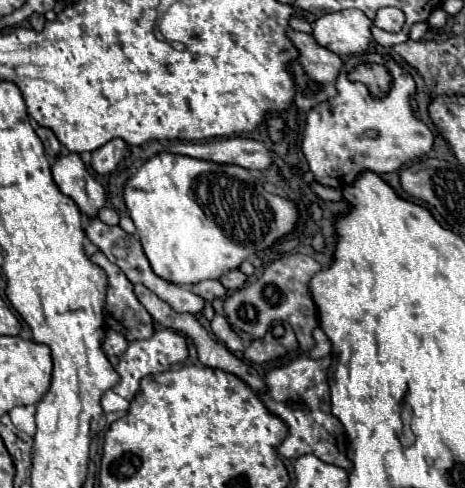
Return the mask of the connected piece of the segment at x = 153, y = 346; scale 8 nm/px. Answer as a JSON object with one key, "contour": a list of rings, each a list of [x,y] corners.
{"contour":[[[162,328],[162,330],[156,330],[152,338],[148,340],[134,340],[130,342],[130,346],[126,348],[124,354],[120,354],[120,362],[116,366],[116,372],[120,376],[120,382],[112,388],[116,394],[120,394],[122,398],[126,400],[132,400],[134,394],[138,392],[140,388],[140,380],[148,374],[158,374],[158,372],[164,372],[168,370],[172,364],[180,364],[184,362],[188,356],[188,346],[186,346],[186,338],[174,330],[168,330],[168,328]]]}

